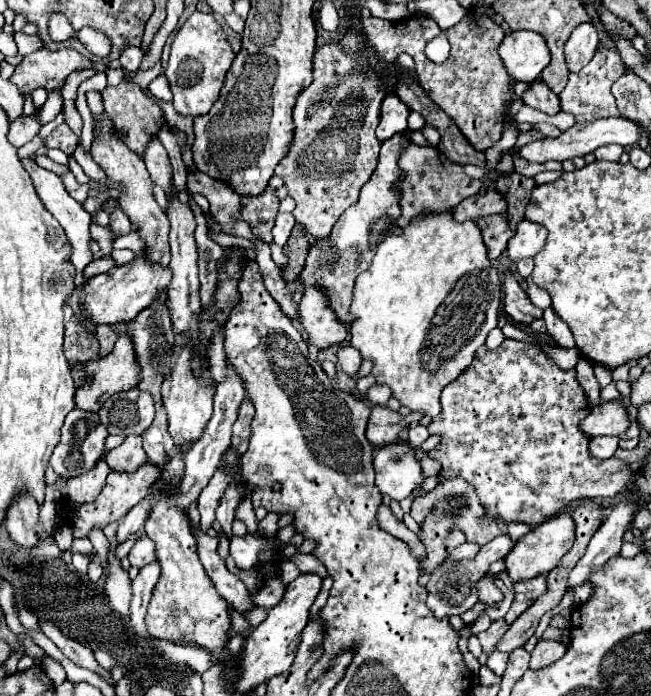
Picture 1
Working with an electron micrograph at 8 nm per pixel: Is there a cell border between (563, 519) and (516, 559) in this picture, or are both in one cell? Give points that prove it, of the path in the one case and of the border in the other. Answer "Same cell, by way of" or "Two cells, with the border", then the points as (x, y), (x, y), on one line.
Same cell, by way of (552, 547)

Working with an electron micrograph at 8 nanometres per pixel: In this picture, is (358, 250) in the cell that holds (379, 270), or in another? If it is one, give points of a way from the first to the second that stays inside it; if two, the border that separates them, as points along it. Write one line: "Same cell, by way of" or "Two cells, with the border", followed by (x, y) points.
Two cells, with the border (347, 326), (353, 319), (349, 310), (353, 301), (356, 277), (370, 266), (379, 244), (387, 236), (401, 235), (402, 229)

